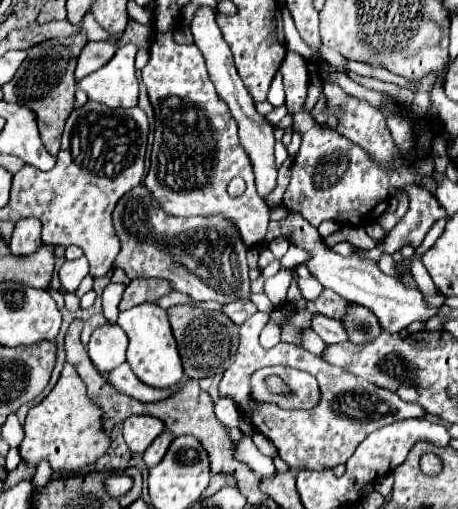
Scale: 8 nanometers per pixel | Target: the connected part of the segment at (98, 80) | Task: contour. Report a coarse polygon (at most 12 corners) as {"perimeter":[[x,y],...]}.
{"perimeter":[[135,44],[117,48],[107,66],[79,88],[109,108],[139,98]]}

